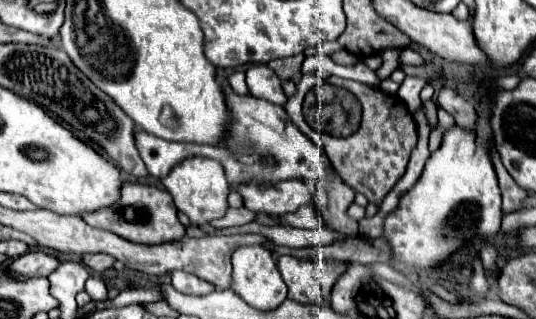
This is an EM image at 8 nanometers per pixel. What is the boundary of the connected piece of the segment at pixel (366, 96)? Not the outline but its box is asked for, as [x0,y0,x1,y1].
[310,76,418,202]

